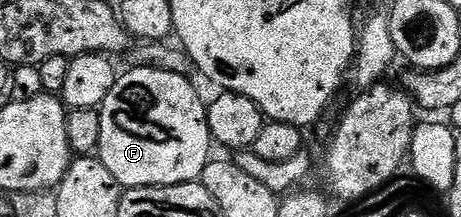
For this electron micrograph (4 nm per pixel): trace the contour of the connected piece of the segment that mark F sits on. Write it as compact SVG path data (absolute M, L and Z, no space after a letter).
M154 68L125 70L118 75L115 86L111 86L111 94L107 94L99 109L101 125L97 152L103 166L107 166L111 174L115 174L122 189L162 188L200 181L203 170L211 159L209 151L215 148L215 141L209 133L206 101L201 101L201 96L191 81L189 76Z

